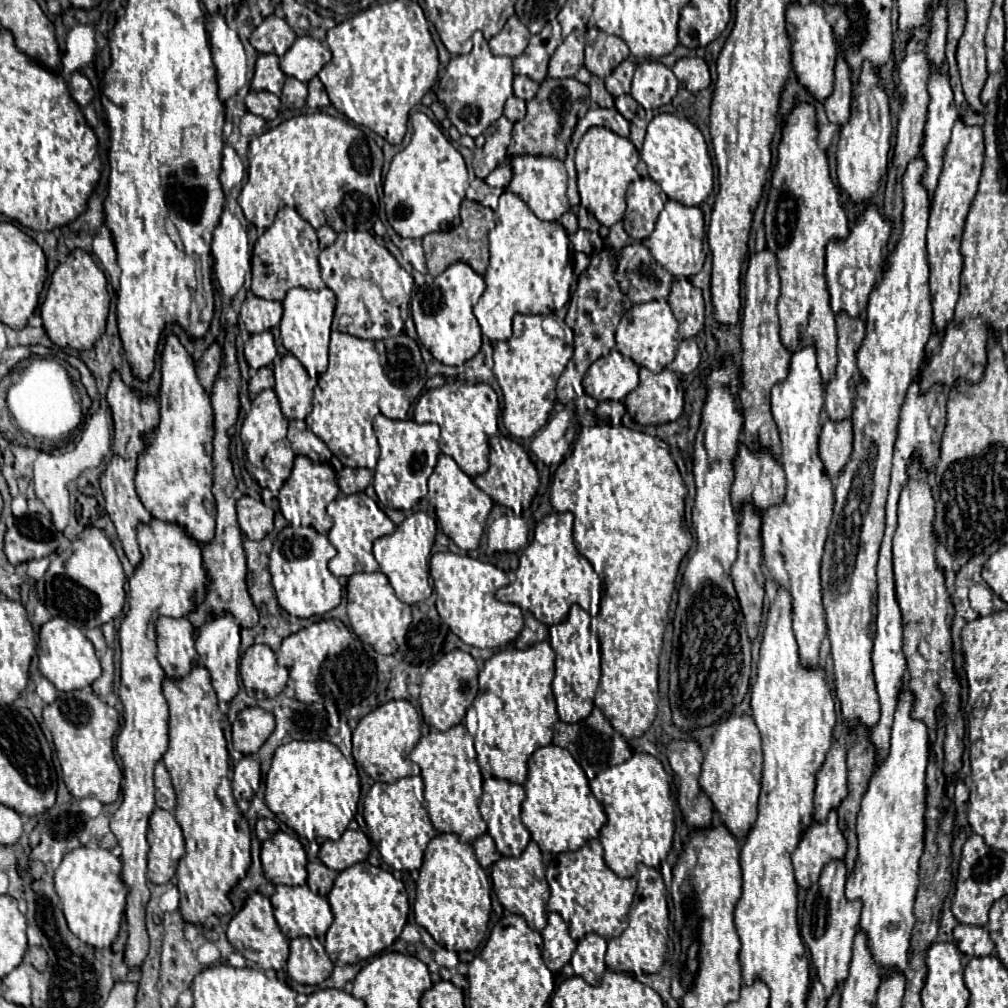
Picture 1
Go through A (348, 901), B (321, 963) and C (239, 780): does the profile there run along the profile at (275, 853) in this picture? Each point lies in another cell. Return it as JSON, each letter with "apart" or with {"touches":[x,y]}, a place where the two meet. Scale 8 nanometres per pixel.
{"A":"apart","B":"apart","C":"apart"}

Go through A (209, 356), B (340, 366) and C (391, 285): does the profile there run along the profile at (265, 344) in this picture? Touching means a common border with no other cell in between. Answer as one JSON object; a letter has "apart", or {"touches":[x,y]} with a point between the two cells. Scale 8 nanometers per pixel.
{"A":"apart","B":"apart","C":"apart"}

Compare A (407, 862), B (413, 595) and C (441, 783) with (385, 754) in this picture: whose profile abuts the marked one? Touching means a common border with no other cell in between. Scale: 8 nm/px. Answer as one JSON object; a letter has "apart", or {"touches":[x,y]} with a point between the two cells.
{"A":{"touches":[396,779]},"B":"apart","C":{"touches":[411,759]}}

